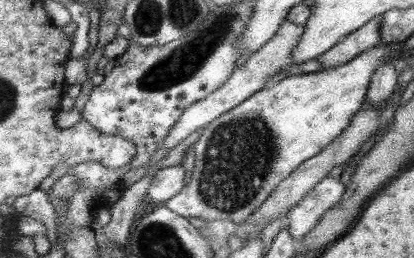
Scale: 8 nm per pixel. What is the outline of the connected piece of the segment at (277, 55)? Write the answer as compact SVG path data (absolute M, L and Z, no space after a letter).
M285 20L268 43L263 45L256 53L252 53L250 59L244 65L235 67L232 75L220 89L186 107L182 112L181 118L169 129L168 135L163 139L162 146L170 150L176 147L190 133L197 129L202 129L206 124L218 119L223 113L234 109L239 103L246 101L248 97L260 91L271 79L280 76L280 74L286 74L287 76L298 73L308 74L306 65L292 65L292 52L295 50L293 47L296 47L304 30L305 27L303 25L296 25L291 21Z

